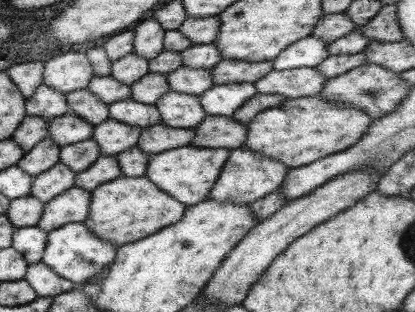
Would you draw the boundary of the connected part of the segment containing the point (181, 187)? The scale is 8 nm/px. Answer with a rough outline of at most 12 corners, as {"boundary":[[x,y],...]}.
{"boundary":[[229,149],[150,156],[143,176],[184,206],[207,198]]}

